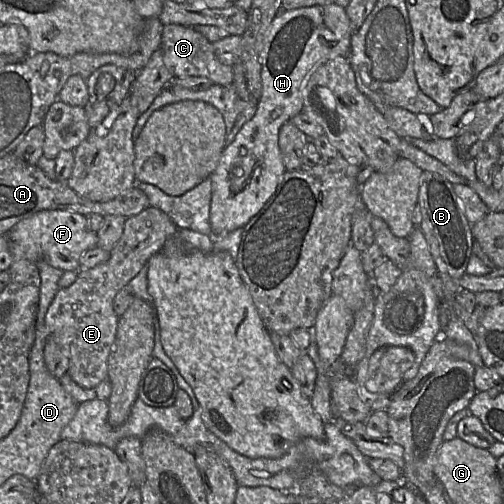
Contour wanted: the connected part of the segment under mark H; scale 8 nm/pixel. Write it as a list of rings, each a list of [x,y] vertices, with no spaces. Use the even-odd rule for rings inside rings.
[[[335,3],[281,11],[272,21],[259,54],[262,66],[262,96],[257,111],[253,118],[243,125],[233,142],[224,148],[216,169],[209,177],[212,181],[210,224],[213,234],[244,228],[275,193],[286,172],[279,147],[280,129],[302,112],[303,87],[312,74],[331,59],[348,57],[353,33],[345,8]]]

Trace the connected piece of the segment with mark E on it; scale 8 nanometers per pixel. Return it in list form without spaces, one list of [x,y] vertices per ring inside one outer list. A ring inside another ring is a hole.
[[[148,207],[136,215],[127,217],[121,238],[110,251],[110,258],[93,268],[78,271],[74,283],[57,292],[45,317],[47,339],[52,337],[64,350],[69,358],[67,373],[79,386],[95,389],[100,382],[108,379],[108,358],[116,338],[119,320],[113,308],[114,298],[121,289],[127,287],[150,257],[161,251],[166,242],[176,236],[178,230],[171,218],[155,207]]]

